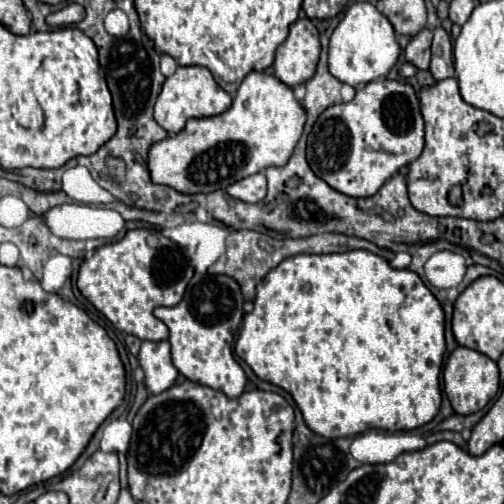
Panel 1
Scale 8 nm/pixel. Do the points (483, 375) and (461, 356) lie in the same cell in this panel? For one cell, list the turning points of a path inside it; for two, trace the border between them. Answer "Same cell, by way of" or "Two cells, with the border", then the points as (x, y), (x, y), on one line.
Same cell, by way of (469, 368)

